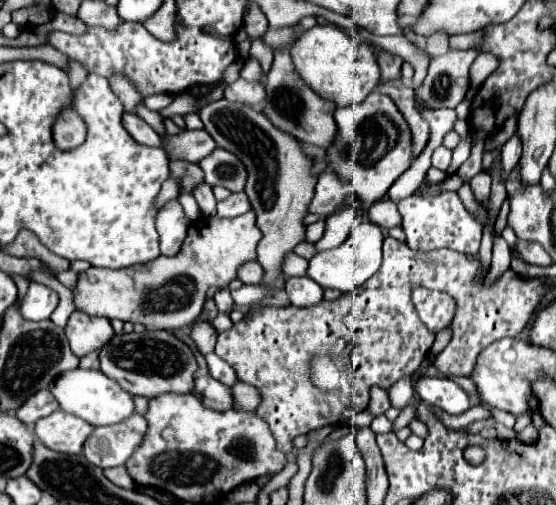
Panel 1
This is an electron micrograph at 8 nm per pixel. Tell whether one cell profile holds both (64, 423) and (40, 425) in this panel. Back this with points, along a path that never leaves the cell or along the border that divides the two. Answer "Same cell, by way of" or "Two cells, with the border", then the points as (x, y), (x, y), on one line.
Same cell, by way of (58, 429)

